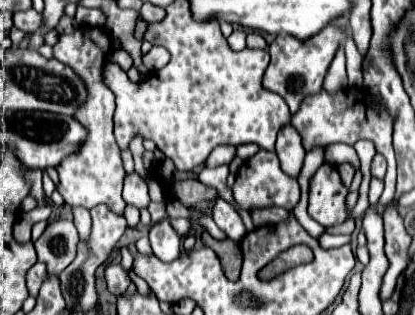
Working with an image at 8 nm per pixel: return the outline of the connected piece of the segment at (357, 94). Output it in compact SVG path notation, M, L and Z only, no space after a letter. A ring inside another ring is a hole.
M345 89L335 93L333 97L325 91L307 97L301 103L301 109L293 115L291 125L299 131L303 139L305 151L311 151L313 147L327 147L331 143L347 143L355 145L359 139L369 139L375 143L377 153L381 153L387 159L387 175L385 175L385 191L379 199L379 209L385 209L395 199L395 151L391 143L393 133L393 119L389 117L387 109L379 105L377 97L371 97L367 91L361 89Z

